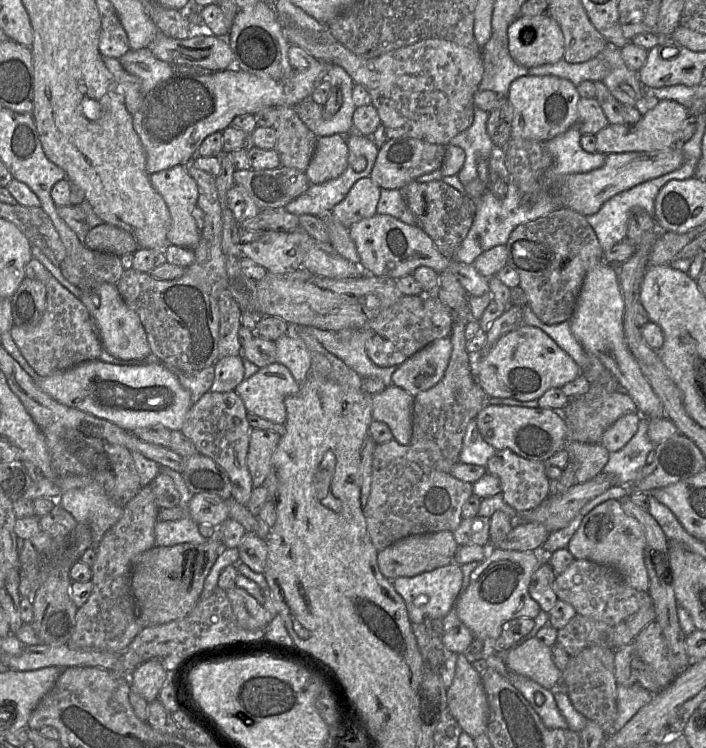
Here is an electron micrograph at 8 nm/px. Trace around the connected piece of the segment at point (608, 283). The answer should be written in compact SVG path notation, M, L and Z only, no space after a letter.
M605 261L586 274L575 309L570 318L570 330L587 354L593 354L617 378L619 384L635 402L640 415L647 419L666 417L661 400L644 377L640 366L629 350L623 328L624 299L618 269Z

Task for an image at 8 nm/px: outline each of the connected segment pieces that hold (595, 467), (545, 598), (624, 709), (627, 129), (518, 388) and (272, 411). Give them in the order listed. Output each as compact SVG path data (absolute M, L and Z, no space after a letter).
M567 442L565 450L569 459L578 462L574 484L587 482L603 472L610 457L610 452L601 444Z
M543 559L533 573L529 584L530 596L539 604L543 612L549 613L557 602L554 591L555 573L546 559Z
M638 682L631 686L617 685L617 716L613 731L621 730L638 712L648 704L654 694L642 687Z
M661 100L636 124L610 124L598 131L596 149L600 153L651 152L678 146L678 135L689 117L687 108L673 100Z
M523 324L503 335L481 358L471 357L471 369L476 381L489 397L513 398L519 401L539 399L550 388L561 388L581 374L580 366L558 344L538 327Z
M275 362L260 368L249 379L243 380L234 391L242 399L248 413L257 415L276 424L284 424L287 419L285 399L288 396L298 393L300 385L287 367Z

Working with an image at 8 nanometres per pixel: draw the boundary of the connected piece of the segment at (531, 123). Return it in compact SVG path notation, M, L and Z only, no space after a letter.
M525 75L515 79L507 94L513 109L511 138L548 141L568 130L577 121L580 95L571 81L553 75Z

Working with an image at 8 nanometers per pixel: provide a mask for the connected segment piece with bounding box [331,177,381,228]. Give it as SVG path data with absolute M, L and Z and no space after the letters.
M364 177L355 182L346 197L336 204L331 214L347 228L364 218L376 214L381 188L370 177Z

